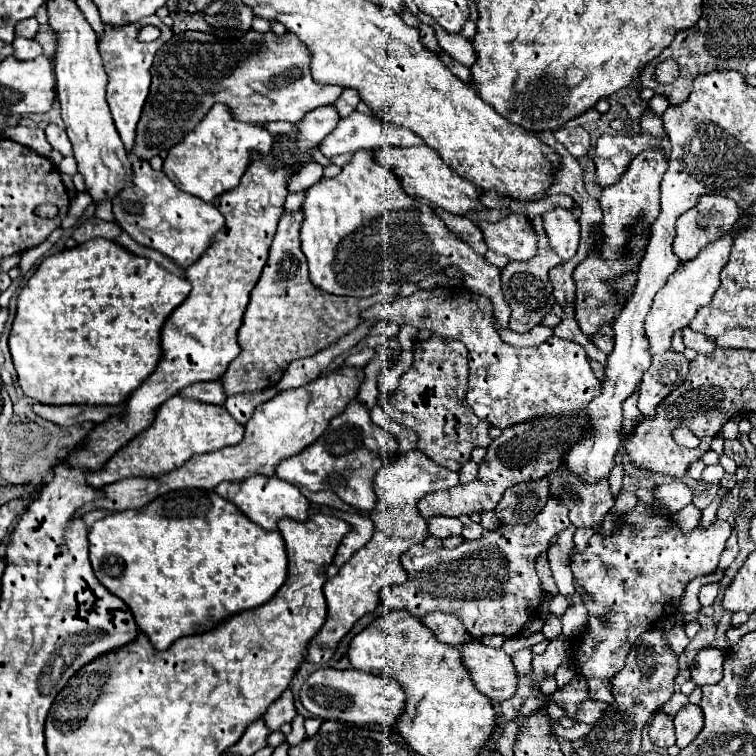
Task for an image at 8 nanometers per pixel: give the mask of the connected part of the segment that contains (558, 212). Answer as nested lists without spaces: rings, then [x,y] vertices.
[[[553,208],[551,212],[543,214],[543,224],[545,224],[545,232],[549,236],[551,248],[563,260],[573,258],[581,236],[579,236],[579,222],[571,214],[571,210]]]

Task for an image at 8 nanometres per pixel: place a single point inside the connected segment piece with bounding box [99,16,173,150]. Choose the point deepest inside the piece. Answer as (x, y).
(128, 62)

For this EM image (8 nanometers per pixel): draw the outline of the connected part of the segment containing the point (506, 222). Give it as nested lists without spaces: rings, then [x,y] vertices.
[[[507,214],[499,222],[479,222],[489,250],[505,254],[511,260],[529,260],[537,252],[537,234],[525,214]]]

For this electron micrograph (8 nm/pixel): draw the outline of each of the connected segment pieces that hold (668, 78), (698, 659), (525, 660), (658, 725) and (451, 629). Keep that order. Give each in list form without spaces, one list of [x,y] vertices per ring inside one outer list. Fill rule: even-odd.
[[[663,60],[657,64],[655,68],[655,80],[669,84],[675,82],[679,78],[679,64],[675,64],[675,60]]]
[[[717,648],[699,650],[699,654],[695,656],[695,660],[689,668],[691,670],[691,680],[697,686],[715,684],[723,676],[723,660],[725,660],[723,650],[717,650]]]
[[[525,648],[525,650],[519,650],[513,654],[513,664],[515,664],[519,674],[525,674],[531,668],[531,660],[533,660],[531,648]]]
[[[661,708],[655,712],[651,724],[649,724],[649,738],[659,748],[669,748],[675,744],[675,724],[669,714],[665,714]]]
[[[433,612],[431,616],[427,616],[427,620],[423,620],[423,624],[437,636],[437,640],[451,646],[461,646],[473,640],[473,636],[469,636],[469,632],[463,628],[461,620],[453,614]]]

